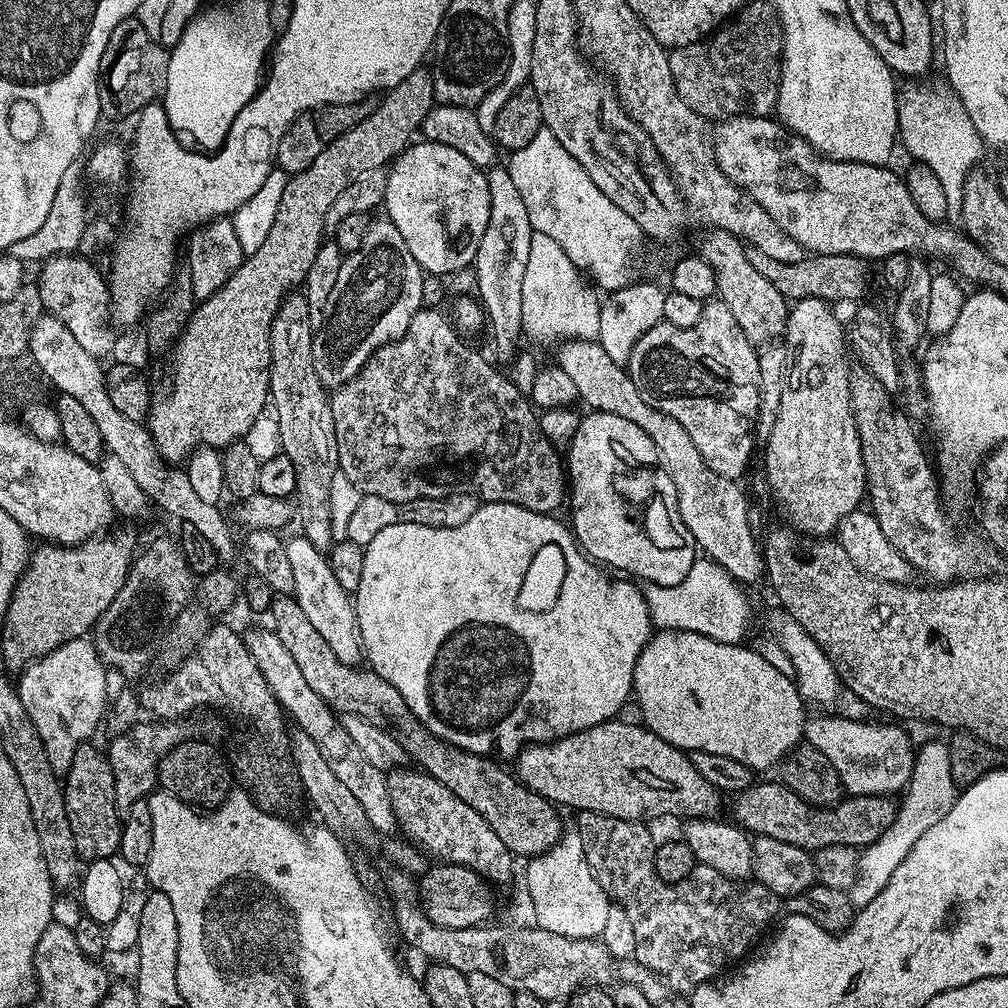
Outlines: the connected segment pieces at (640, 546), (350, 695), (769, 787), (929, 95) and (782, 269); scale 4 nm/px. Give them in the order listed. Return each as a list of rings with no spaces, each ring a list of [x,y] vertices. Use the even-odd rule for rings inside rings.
[[[603,414],[585,415],[574,434],[574,438],[568,443],[566,449],[566,484],[569,489],[576,488],[576,497],[572,500],[572,508],[576,511],[576,521],[571,521],[570,527],[573,536],[576,538],[576,543],[580,545],[581,549],[591,559],[599,562],[601,565],[607,566],[609,569],[617,568],[617,570],[612,570],[620,574],[627,574],[640,582],[657,584],[658,586],[678,586],[678,582],[682,582],[682,578],[686,578],[686,574],[690,574],[690,566],[694,566],[694,562],[698,559],[698,549],[696,540],[690,534],[690,530],[686,530],[686,522],[680,520],[678,498],[673,493],[670,474],[664,471],[663,467],[657,466],[657,464],[658,457],[654,442],[650,442],[648,435],[645,432],[640,432],[638,426],[625,424],[624,420],[617,416],[606,416]]]
[[[273,595],[270,609],[271,627],[282,638],[282,646],[290,650],[294,662],[302,669],[302,675],[308,685],[314,689],[314,694],[322,698],[337,714],[357,716],[390,734],[397,740],[407,757],[421,772],[438,778],[446,790],[454,790],[466,806],[474,806],[486,822],[490,822],[490,830],[506,842],[506,850],[513,857],[531,858],[541,856],[560,841],[562,827],[560,828],[560,816],[557,805],[551,804],[546,798],[542,798],[537,792],[531,792],[526,785],[520,783],[511,771],[503,768],[503,763],[487,756],[479,756],[473,752],[462,750],[442,738],[438,738],[418,718],[414,718],[414,710],[406,706],[406,698],[386,682],[374,671],[365,670],[359,672],[359,667],[338,662],[334,650],[318,634],[318,630],[306,618],[302,606],[298,606],[293,595]]]
[[[754,782],[744,792],[735,793],[731,819],[749,834],[778,838],[790,846],[815,850],[822,846],[850,846],[862,850],[873,844],[894,822],[897,801],[892,796],[848,796],[830,808],[815,808],[783,782],[760,784]]]
[[[936,86],[908,87],[900,96],[894,120],[898,122],[900,140],[911,159],[928,166],[937,175],[945,191],[947,223],[959,225],[965,179],[986,151],[985,142],[975,129],[974,122],[970,121],[970,116],[954,92],[940,90]]]
[[[747,247],[747,258],[754,265],[758,274],[765,275],[774,288],[783,294],[787,300],[801,300],[803,297],[818,297],[838,304],[840,300],[854,300],[866,288],[867,263],[860,257],[846,254],[818,255],[811,253],[801,262],[777,262],[774,258],[767,257],[760,248]]]

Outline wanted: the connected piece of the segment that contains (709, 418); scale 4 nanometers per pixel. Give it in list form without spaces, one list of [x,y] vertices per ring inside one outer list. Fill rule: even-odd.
[[[713,298],[707,301],[702,310],[702,318],[698,318],[698,322],[689,328],[679,328],[673,324],[661,322],[652,329],[648,329],[646,334],[642,334],[642,338],[639,338],[634,346],[626,367],[628,377],[632,379],[634,386],[638,386],[638,394],[642,394],[642,398],[646,398],[646,402],[650,402],[650,406],[662,410],[662,414],[674,418],[674,422],[682,425],[682,430],[686,430],[686,434],[690,434],[694,446],[698,446],[698,454],[702,454],[706,466],[710,466],[710,470],[714,470],[716,476],[735,481],[741,479],[740,475],[747,470],[748,459],[752,456],[752,446],[754,447],[753,428],[759,414],[759,355],[757,345],[750,343],[746,338],[746,334],[742,334],[742,326],[738,326],[734,314],[730,314],[730,309],[721,300]]]

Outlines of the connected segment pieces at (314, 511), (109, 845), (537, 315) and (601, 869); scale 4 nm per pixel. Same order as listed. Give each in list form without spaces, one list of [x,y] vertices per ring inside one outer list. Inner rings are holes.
[[[303,291],[291,292],[278,306],[278,314],[274,314],[274,322],[270,326],[270,366],[268,367],[268,390],[270,400],[278,406],[279,433],[283,455],[294,462],[294,472],[298,474],[294,493],[294,512],[298,524],[302,527],[302,535],[310,541],[318,551],[327,553],[334,543],[332,536],[332,487],[338,480],[338,450],[334,434],[334,414],[329,389],[318,378],[318,370],[314,370],[314,354],[312,353],[312,337],[314,325],[310,319],[310,306]]]
[[[85,742],[74,754],[68,771],[63,777],[66,818],[70,818],[70,834],[74,834],[74,846],[81,861],[111,860],[120,850],[120,825],[122,814],[114,802],[114,770],[108,761],[107,751],[103,747],[95,748],[95,743]]]
[[[533,232],[530,242],[530,262],[526,262],[526,278],[522,281],[523,331],[536,340],[596,340],[599,334],[601,297],[583,272],[566,258],[566,250],[546,238],[546,234]]]
[[[581,812],[575,818],[575,831],[582,838],[586,862],[590,862],[590,870],[594,878],[598,878],[598,886],[602,886],[609,901],[620,904],[622,910],[626,910],[630,923],[634,925],[634,959],[650,969],[674,991],[690,994],[700,984],[719,977],[729,967],[727,964],[731,960],[739,961],[745,955],[743,952],[755,942],[756,935],[772,919],[777,919],[776,911],[782,908],[781,897],[775,896],[764,884],[731,880],[702,863],[697,863],[695,870],[682,882],[662,882],[662,878],[658,878],[654,870],[657,841],[652,840],[652,832],[648,829],[651,827],[647,823],[610,818],[597,812]]]

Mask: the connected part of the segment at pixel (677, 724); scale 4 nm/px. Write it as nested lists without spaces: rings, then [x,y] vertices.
[[[660,630],[653,634],[642,654],[638,654],[632,683],[634,704],[644,715],[644,727],[689,754],[722,754],[722,758],[734,758],[753,770],[775,769],[804,740],[806,701],[796,689],[795,679],[783,667],[775,668],[762,653],[744,647],[743,643],[727,644],[682,630]]]

